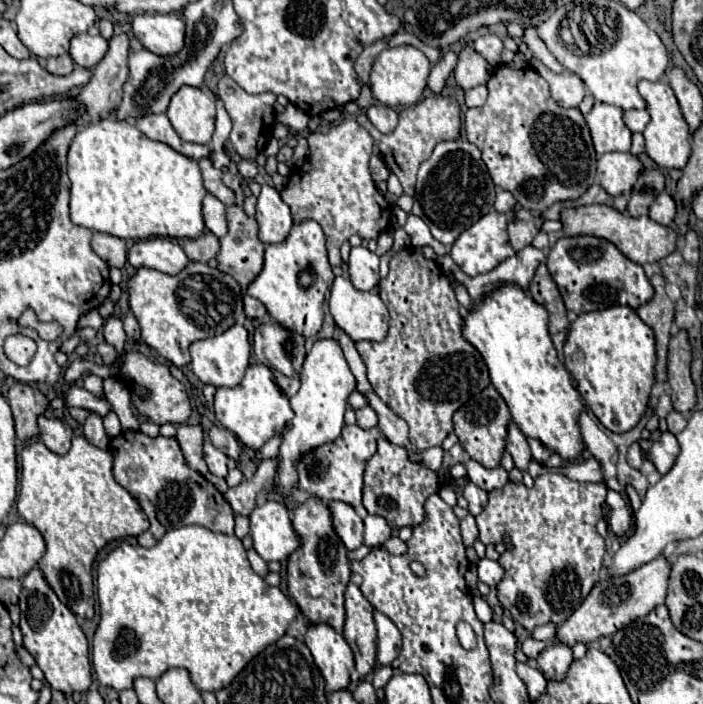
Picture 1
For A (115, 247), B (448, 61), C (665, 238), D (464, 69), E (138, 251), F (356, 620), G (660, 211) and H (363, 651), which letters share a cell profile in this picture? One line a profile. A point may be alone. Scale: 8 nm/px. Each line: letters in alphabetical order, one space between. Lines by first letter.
A
B
C
D
E
F H
G

